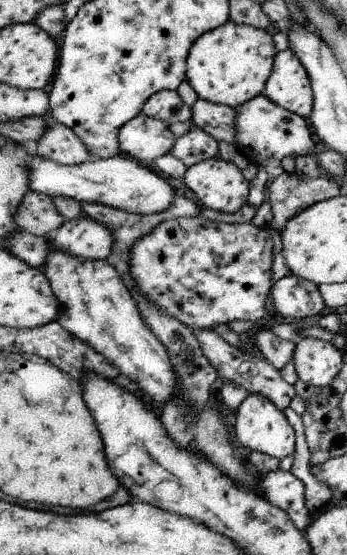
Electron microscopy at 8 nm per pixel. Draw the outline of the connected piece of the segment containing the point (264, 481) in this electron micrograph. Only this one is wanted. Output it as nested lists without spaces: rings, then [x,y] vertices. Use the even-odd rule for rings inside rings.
[[[276,470],[266,476],[259,476],[259,493],[273,506],[284,510],[293,524],[303,532],[310,526],[312,518],[304,502],[304,484],[292,472]]]

